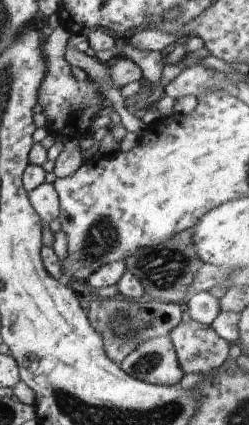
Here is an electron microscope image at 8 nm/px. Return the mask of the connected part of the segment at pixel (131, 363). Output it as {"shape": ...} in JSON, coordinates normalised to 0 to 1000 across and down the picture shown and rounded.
{"shape":[[[675,791],[554,812],[478,861],[522,887],[618,906],[695,908],[743,882]]]}

